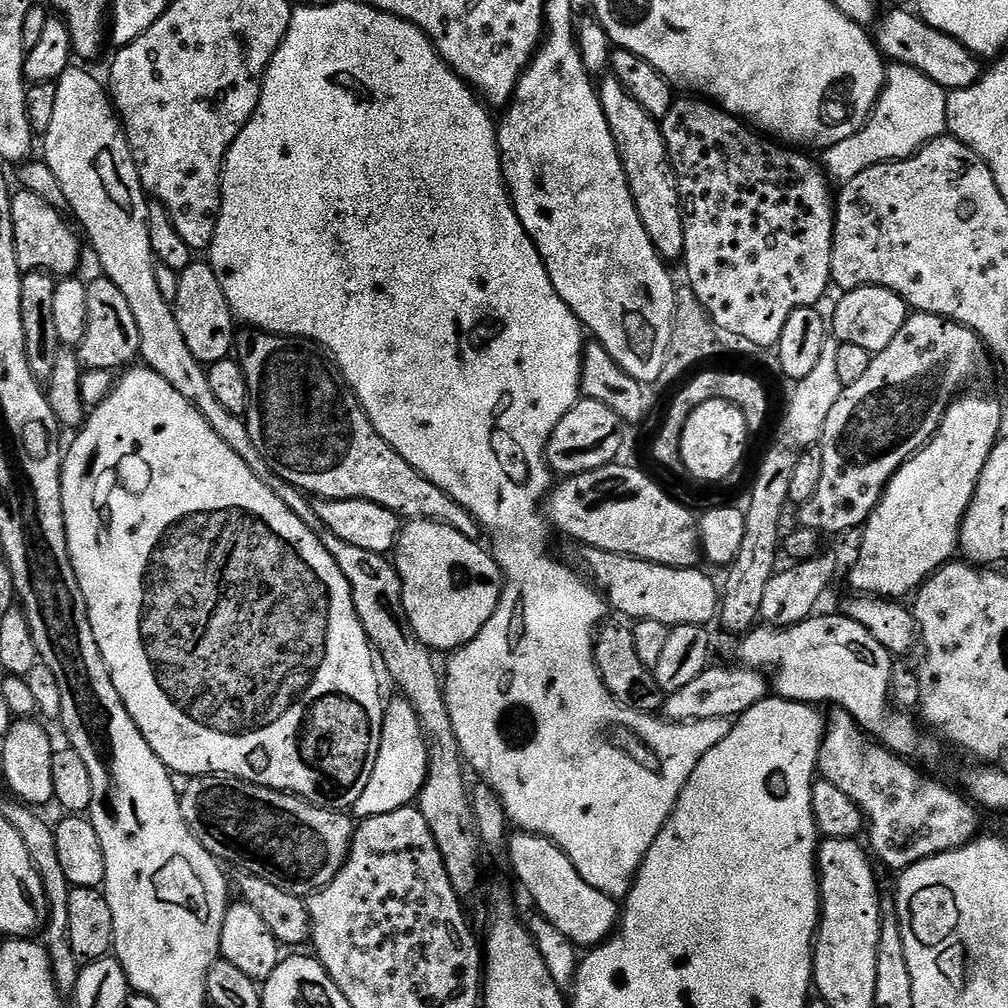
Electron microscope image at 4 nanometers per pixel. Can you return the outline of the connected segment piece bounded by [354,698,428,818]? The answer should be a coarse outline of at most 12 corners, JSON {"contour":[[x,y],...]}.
{"contour":[[407,700],[384,710],[374,774],[354,806],[390,814],[419,797],[428,742]]}

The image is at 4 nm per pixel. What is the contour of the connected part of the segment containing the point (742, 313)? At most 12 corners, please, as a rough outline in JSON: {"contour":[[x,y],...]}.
{"contour":[[704,98],[660,121],[687,287],[775,349],[832,284],[834,188]]}

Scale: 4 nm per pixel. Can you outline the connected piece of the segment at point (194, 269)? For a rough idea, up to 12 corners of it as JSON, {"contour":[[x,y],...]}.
{"contour":[[211,263],[180,272],[174,311],[190,354],[233,355],[238,324]]}

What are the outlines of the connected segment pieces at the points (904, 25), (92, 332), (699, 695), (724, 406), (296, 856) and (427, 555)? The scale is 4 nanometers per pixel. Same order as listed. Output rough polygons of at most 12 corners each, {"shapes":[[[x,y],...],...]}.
{"shapes":[[[915,11],[879,17],[885,61],[947,92],[977,83],[981,61]],[[106,278],[86,290],[80,367],[124,370],[139,357],[138,322]],[[705,668],[664,697],[673,724],[732,720],[769,699],[753,668]],[[702,402],[682,430],[684,472],[708,484],[743,462],[742,410]],[[197,776],[180,809],[225,865],[307,898],[354,820],[236,776]],[[433,520],[401,527],[404,615],[451,653],[504,589],[491,551]]]}

